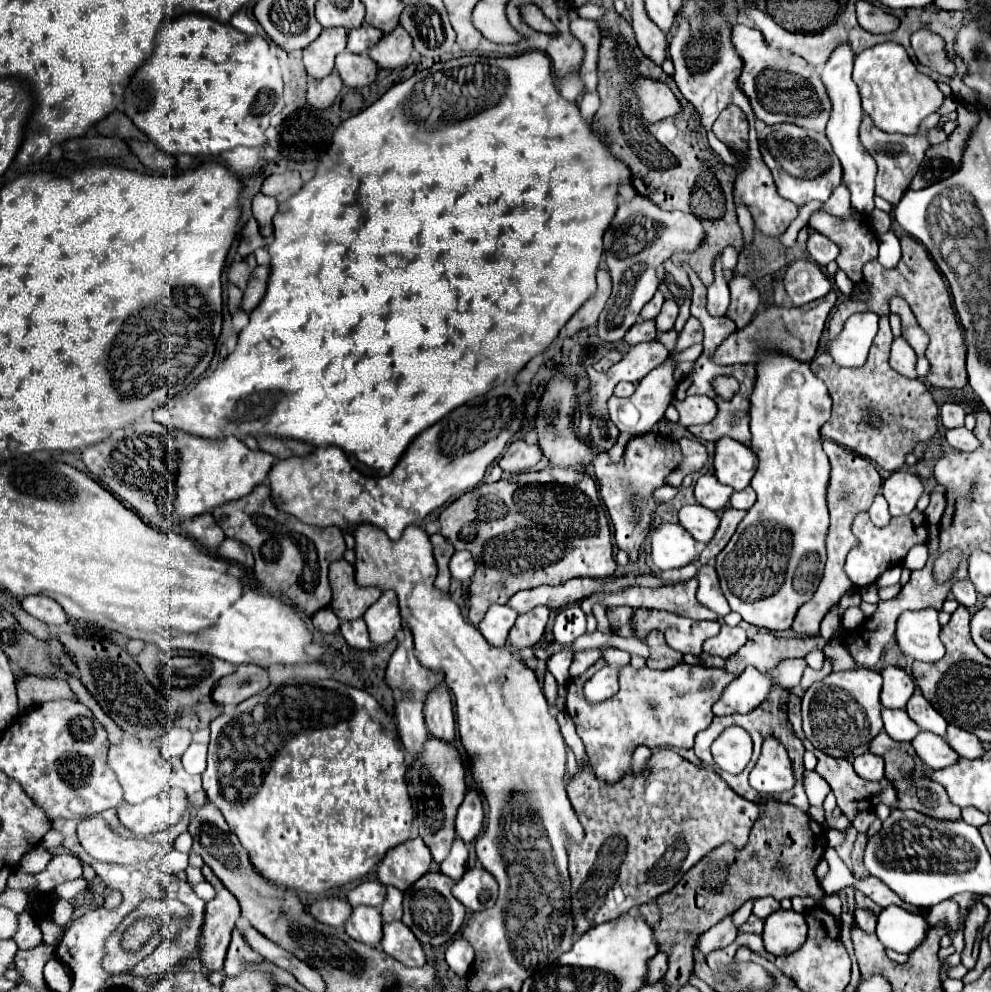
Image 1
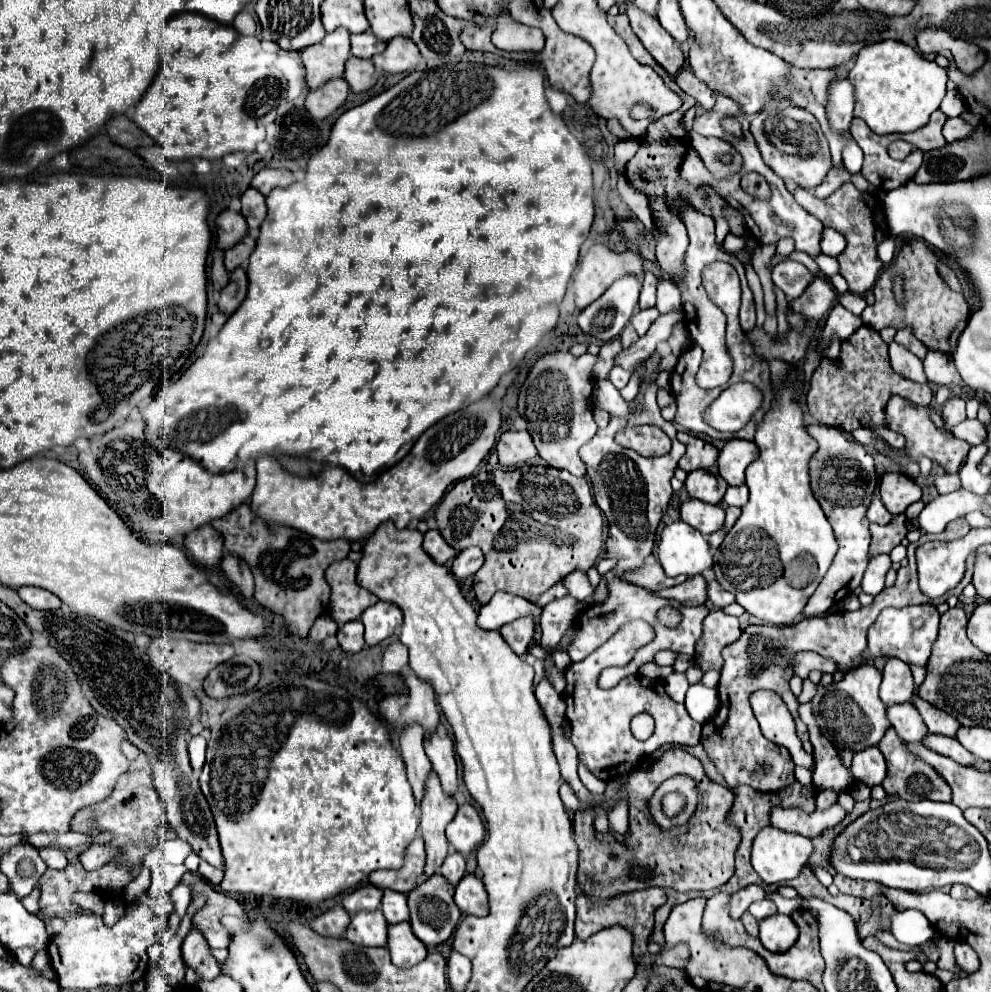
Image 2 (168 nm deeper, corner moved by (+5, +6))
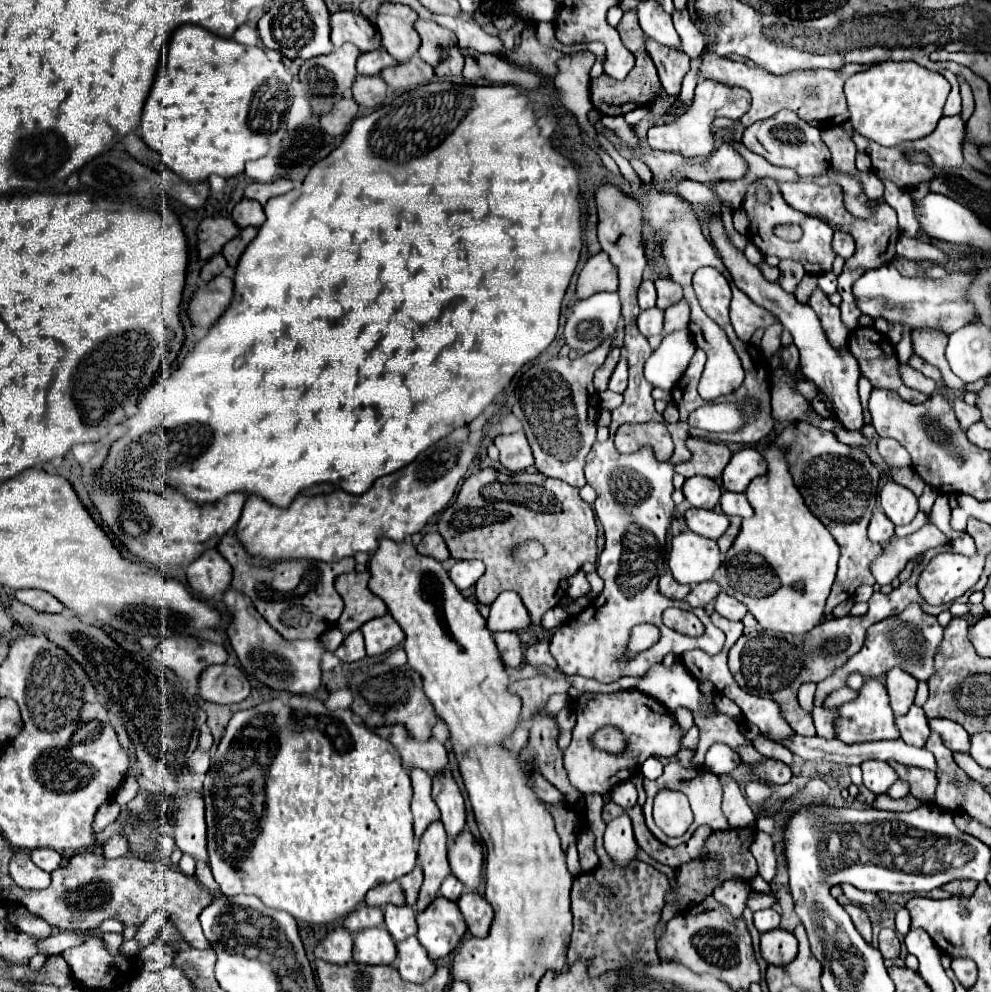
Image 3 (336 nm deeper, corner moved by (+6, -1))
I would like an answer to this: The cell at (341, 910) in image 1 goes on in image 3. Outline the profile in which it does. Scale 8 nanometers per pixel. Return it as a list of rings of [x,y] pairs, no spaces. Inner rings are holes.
[[[337,927],[315,947],[315,957],[335,965],[347,965],[349,961],[353,961],[351,949],[353,949],[351,933],[347,933],[345,927]]]

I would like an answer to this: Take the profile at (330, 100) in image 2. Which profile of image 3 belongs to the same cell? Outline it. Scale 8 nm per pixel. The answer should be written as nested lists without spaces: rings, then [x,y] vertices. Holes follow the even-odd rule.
[[[343,99],[339,103],[339,107],[335,107],[335,111],[331,111],[331,115],[323,115],[321,119],[321,127],[325,133],[329,133],[331,137],[341,137],[347,133],[353,117],[357,115],[359,105],[353,99]]]

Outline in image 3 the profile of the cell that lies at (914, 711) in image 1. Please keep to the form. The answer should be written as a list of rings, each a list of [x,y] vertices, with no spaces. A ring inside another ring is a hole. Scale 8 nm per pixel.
[[[931,719],[929,721],[931,731],[939,733],[945,747],[949,747],[953,753],[967,753],[969,751],[969,735],[959,727],[959,723],[951,723],[947,719]]]

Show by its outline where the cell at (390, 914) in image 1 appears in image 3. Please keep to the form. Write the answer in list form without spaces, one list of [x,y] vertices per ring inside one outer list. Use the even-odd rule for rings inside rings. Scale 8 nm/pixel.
[[[387,905],[383,911],[385,911],[385,925],[395,941],[403,941],[407,937],[417,935],[415,911],[411,907]]]

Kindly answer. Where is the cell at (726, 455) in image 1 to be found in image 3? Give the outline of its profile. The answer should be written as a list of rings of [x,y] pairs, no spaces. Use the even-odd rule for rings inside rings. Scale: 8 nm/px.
[[[757,449],[737,451],[723,471],[723,487],[733,493],[745,493],[755,477],[767,473],[767,461]]]

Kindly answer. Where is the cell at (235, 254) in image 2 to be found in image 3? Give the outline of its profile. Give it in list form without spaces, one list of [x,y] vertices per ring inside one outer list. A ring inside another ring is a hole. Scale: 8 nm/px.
[[[253,227],[241,229],[241,233],[239,233],[231,243],[227,243],[227,247],[223,247],[223,255],[225,255],[227,263],[229,263],[229,267],[235,267],[235,265],[237,265],[243,249],[251,243],[253,237],[255,237],[255,229],[253,229]]]

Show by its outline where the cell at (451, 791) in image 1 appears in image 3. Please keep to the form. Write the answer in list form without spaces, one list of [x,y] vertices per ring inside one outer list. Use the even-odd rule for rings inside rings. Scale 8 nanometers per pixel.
[[[433,823],[427,829],[427,835],[423,835],[417,859],[425,873],[425,881],[421,885],[417,899],[417,913],[421,913],[427,909],[431,899],[437,897],[443,879],[451,873],[447,863],[447,835],[443,835],[441,823]]]

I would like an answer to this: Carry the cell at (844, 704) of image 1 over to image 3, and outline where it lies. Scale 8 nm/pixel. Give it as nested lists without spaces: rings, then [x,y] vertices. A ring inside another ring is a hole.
[[[869,679],[865,681],[859,697],[851,703],[839,707],[841,719],[837,721],[837,737],[845,743],[861,743],[861,741],[881,741],[881,739],[899,739],[899,729],[895,727],[895,715],[889,705],[887,689],[881,681]]]

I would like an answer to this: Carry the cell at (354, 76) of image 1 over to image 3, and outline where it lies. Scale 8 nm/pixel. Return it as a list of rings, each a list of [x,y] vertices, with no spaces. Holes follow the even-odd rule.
[[[359,75],[353,83],[353,97],[361,107],[375,109],[387,97],[387,83],[381,77],[363,77]]]

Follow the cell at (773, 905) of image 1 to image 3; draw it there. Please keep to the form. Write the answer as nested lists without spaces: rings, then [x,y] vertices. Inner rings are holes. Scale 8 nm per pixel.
[[[763,909],[763,911],[755,911],[755,927],[759,933],[771,931],[779,927],[779,913],[775,909]]]

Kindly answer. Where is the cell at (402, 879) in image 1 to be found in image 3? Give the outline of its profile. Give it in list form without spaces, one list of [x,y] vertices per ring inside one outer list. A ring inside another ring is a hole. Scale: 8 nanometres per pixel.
[[[391,881],[391,883],[383,883],[383,885],[373,887],[367,893],[365,903],[369,907],[379,907],[379,909],[383,909],[389,903],[391,905],[405,905],[405,895],[403,895],[403,889],[399,887],[399,883]]]

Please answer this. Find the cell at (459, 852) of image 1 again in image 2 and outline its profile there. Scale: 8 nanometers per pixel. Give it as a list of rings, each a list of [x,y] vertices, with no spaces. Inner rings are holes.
[[[450,850],[450,854],[446,856],[444,864],[442,864],[442,876],[450,882],[450,884],[458,884],[458,880],[464,876],[466,872],[466,862],[464,862],[464,856],[456,850]]]

